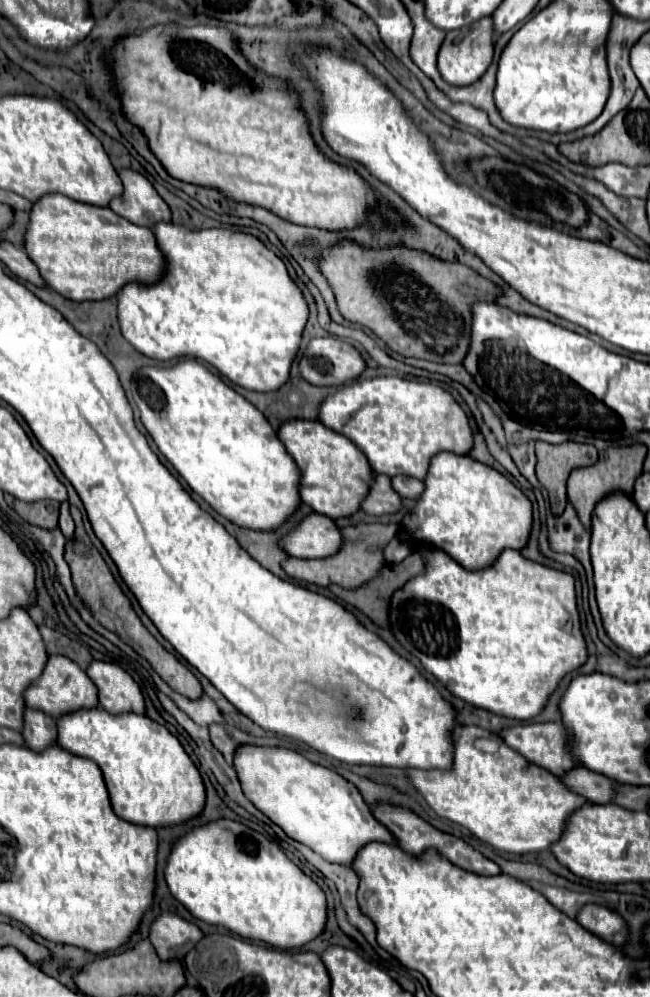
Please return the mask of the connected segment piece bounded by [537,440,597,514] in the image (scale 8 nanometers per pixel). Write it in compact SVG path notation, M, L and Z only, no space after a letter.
M537 442L537 480L549 490L553 514L561 514L567 504L565 482L573 468L597 462L597 448L593 444Z

